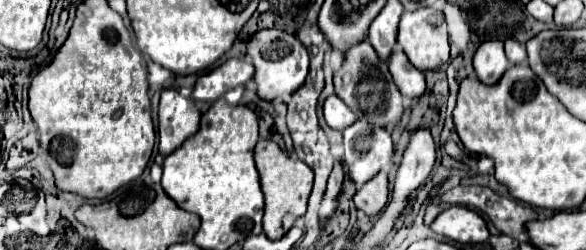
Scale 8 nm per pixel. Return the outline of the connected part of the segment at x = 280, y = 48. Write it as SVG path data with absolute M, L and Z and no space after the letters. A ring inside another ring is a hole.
M261 29L249 39L247 53L251 55L253 65L255 65L253 79L257 83L257 95L261 99L273 101L275 97L293 93L295 89L299 89L299 85L303 85L303 81L307 77L307 69L309 69L309 55L305 55L305 53L303 55L285 55L285 53L293 51L293 47L295 47L295 51L307 51L293 33L287 33L283 29Z

